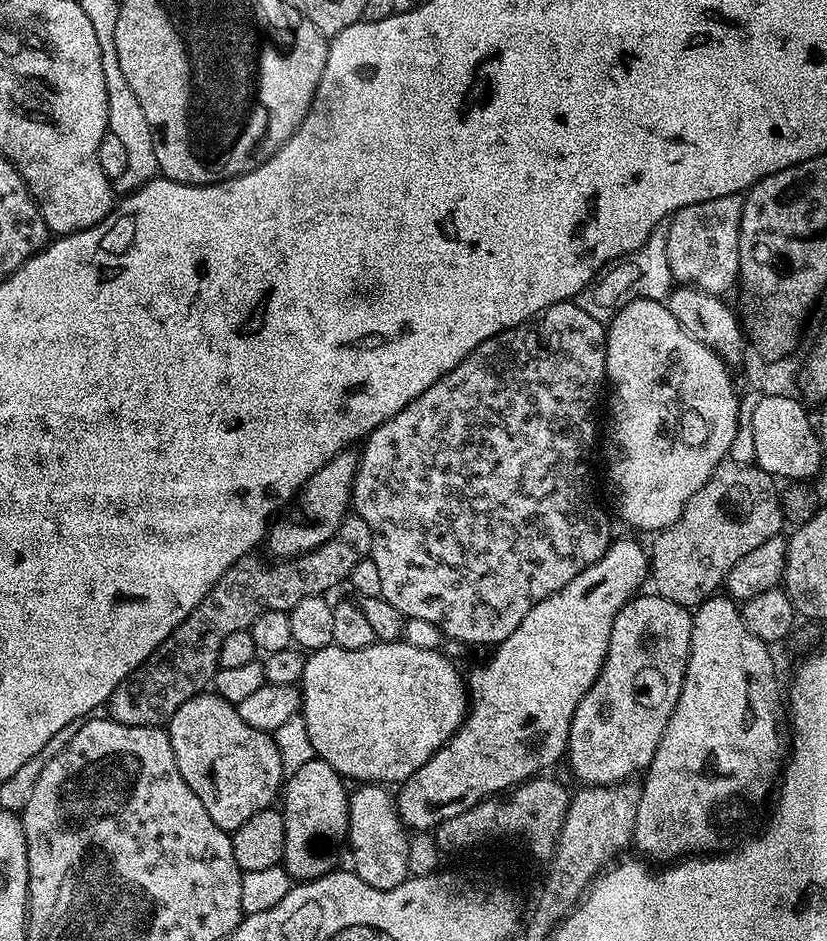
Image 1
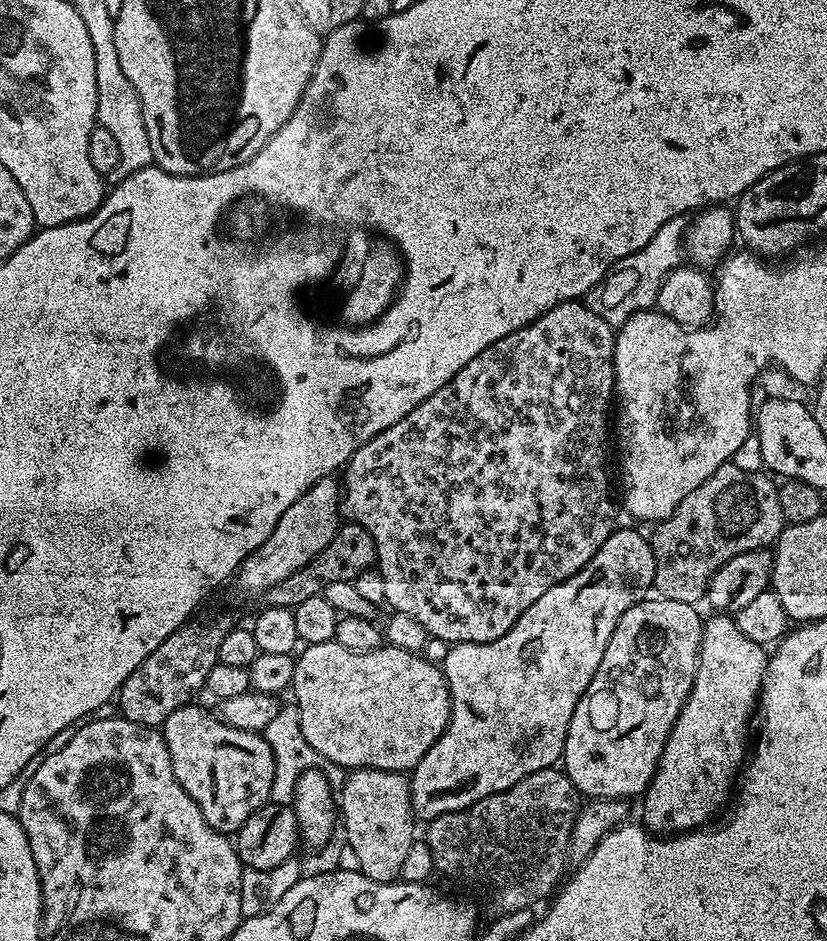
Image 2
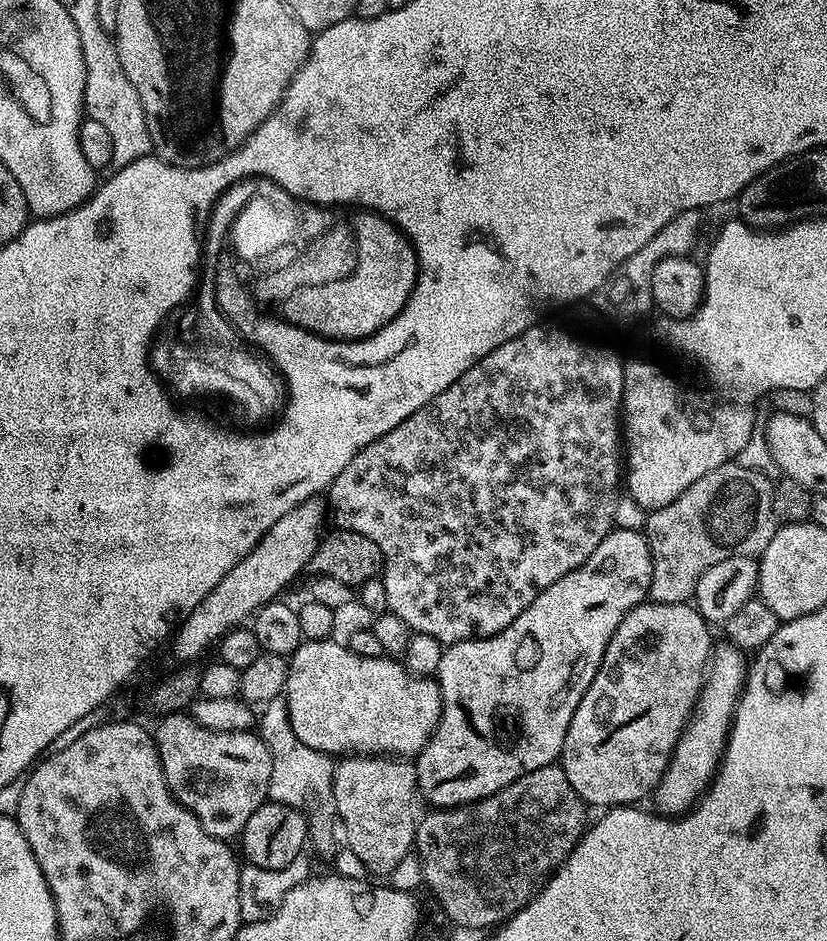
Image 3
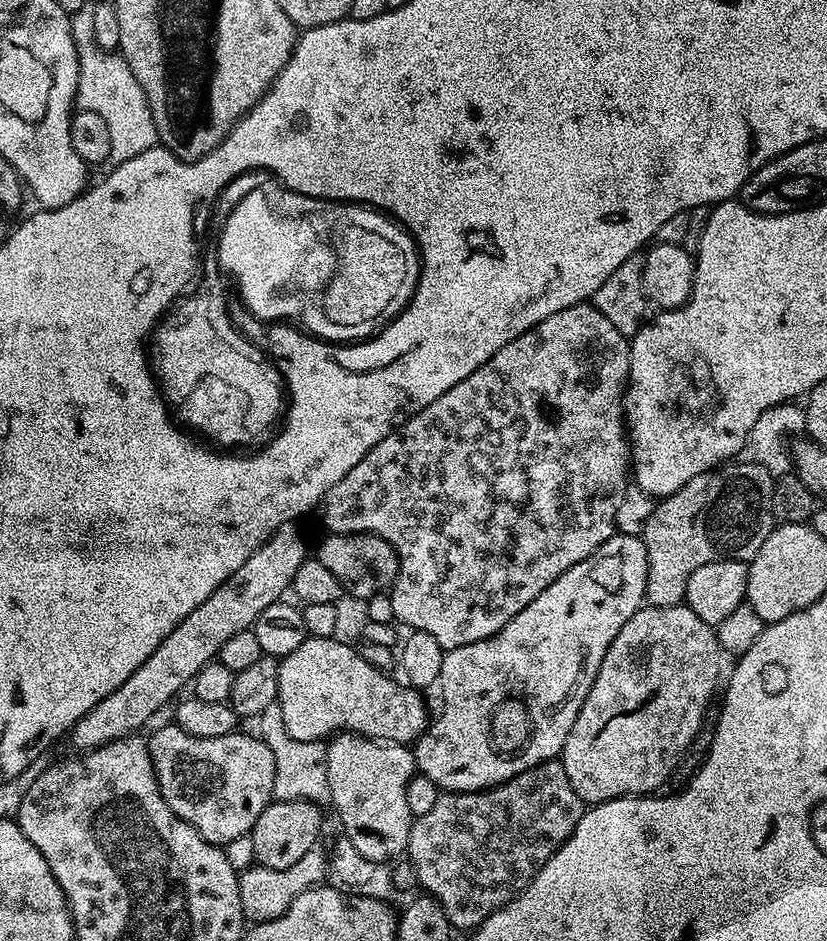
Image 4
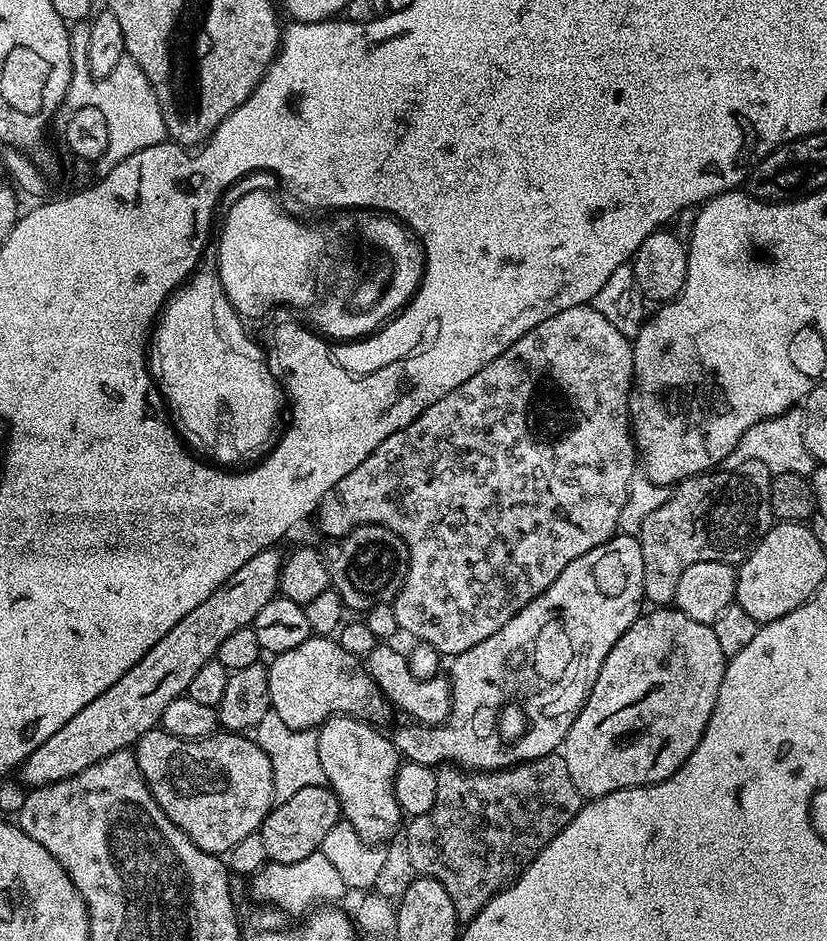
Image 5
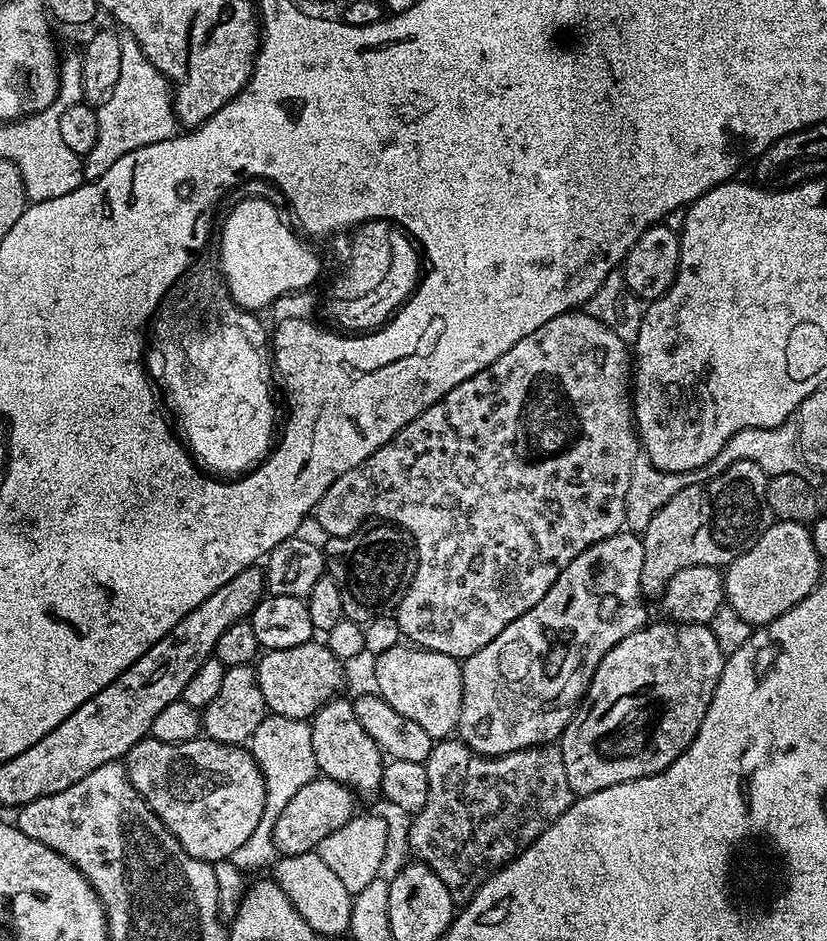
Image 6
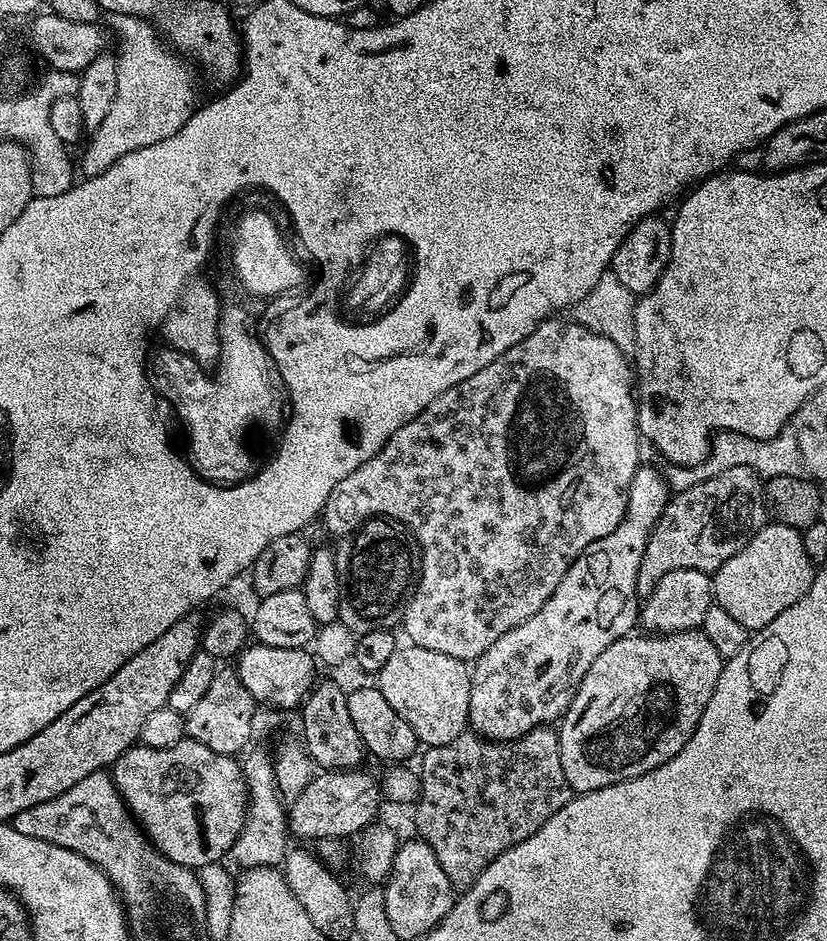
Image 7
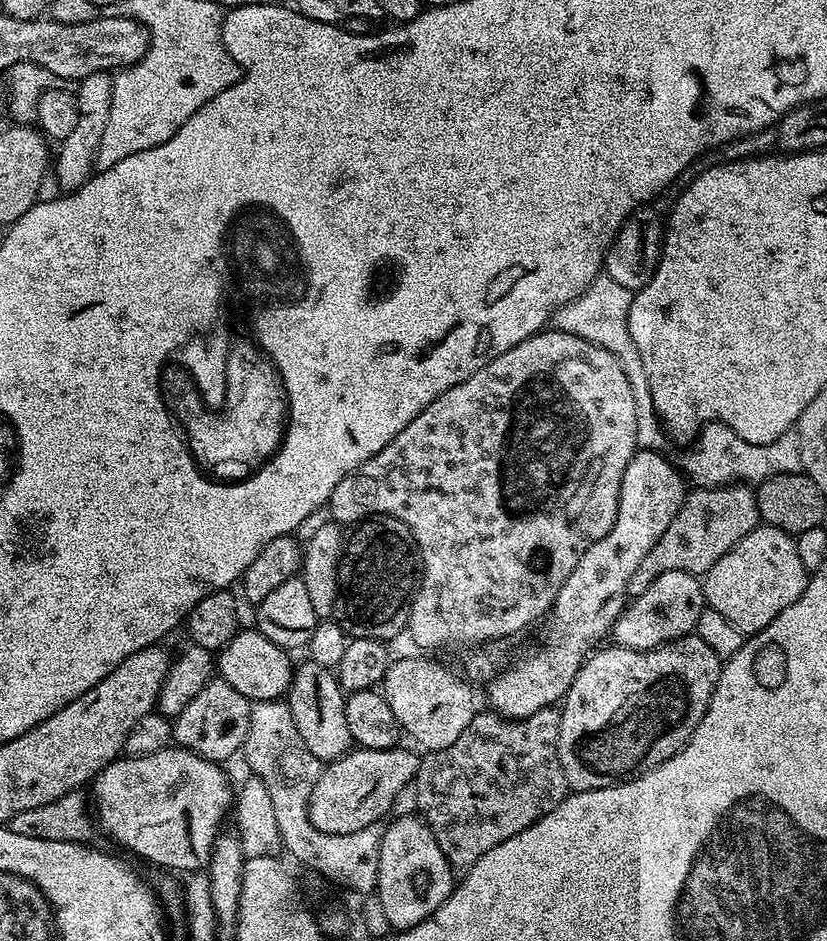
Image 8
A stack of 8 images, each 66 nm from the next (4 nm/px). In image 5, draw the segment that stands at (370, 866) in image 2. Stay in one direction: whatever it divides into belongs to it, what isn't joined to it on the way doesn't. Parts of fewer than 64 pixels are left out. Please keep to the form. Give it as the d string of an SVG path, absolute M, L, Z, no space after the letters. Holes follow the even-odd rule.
M332 716L324 721L316 732L322 774L327 787L331 788L338 798L343 819L358 832L358 836L365 843L375 846L387 845L402 828L402 813L394 792L395 774L400 768L402 757L394 746L391 735L383 736L380 731L379 727L373 726L367 720L359 720L357 716Z

